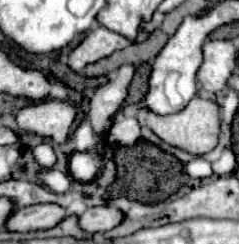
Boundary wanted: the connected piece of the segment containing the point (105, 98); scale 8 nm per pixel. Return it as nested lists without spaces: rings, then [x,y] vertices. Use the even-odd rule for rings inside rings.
[[[124,65],[116,71],[116,77],[112,75],[110,81],[102,87],[96,89],[94,97],[90,99],[90,123],[96,133],[104,133],[112,125],[112,117],[116,111],[122,107],[126,95],[128,95],[128,85],[134,77],[134,65]]]

